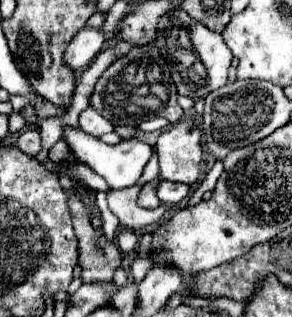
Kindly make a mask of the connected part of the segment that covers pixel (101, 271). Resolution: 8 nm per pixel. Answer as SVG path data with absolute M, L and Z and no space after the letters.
M70 200L74 230L78 236L80 266L84 282L106 282L112 278L114 268L120 266L120 250L114 244L108 244L100 232L102 220L88 218L86 204L82 200Z

